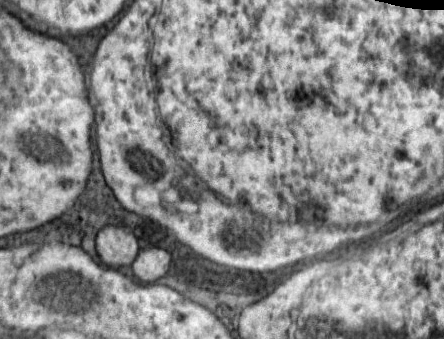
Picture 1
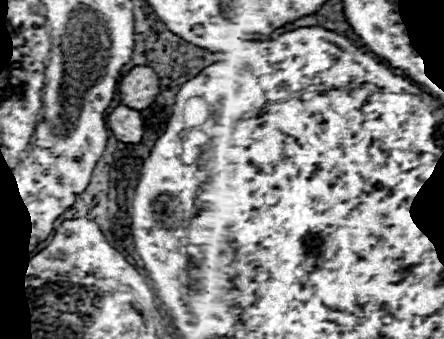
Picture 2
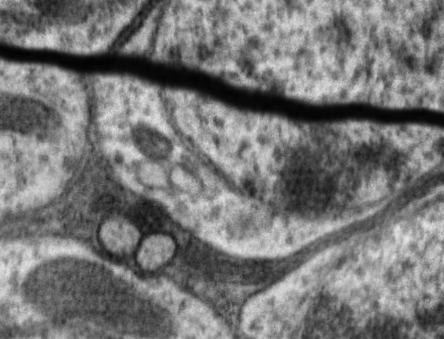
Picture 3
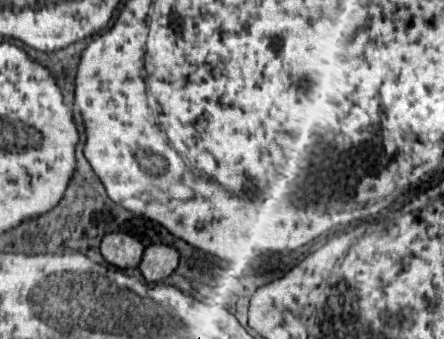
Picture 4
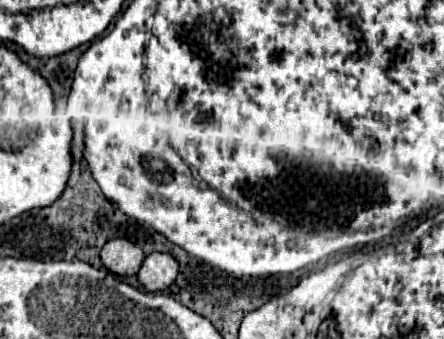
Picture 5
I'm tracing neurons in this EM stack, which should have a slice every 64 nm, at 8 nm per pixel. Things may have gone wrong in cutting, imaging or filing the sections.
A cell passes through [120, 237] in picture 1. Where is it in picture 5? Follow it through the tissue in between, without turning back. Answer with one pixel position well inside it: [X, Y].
[122, 258]

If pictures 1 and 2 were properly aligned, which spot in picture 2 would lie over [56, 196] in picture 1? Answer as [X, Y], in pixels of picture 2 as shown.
[183, 21]

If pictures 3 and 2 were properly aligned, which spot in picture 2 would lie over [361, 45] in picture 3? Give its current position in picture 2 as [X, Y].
[387, 297]

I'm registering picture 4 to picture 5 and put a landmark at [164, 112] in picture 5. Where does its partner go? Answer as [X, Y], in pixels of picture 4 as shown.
[168, 104]

